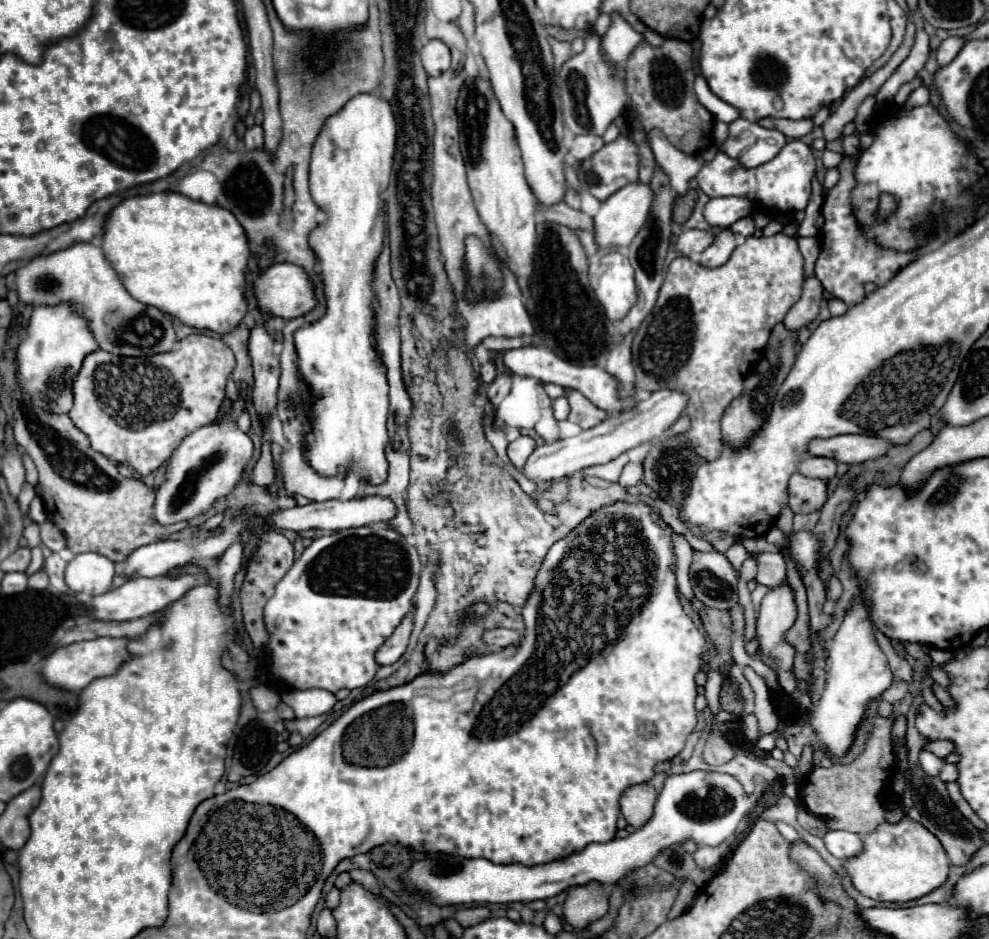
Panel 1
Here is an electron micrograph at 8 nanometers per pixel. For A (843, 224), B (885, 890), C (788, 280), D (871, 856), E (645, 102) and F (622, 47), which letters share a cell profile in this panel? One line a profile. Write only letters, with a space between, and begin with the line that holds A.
A
B D
C
E
F

